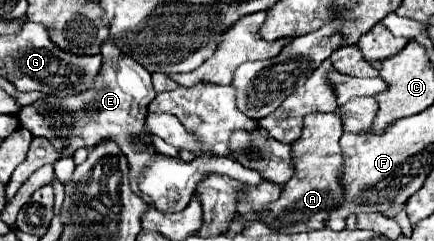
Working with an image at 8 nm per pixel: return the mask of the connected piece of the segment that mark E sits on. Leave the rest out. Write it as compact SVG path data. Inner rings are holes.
M105 41L101 47L103 55L103 69L91 89L71 97L55 97L49 95L47 99L39 99L33 105L27 105L19 111L19 121L25 129L29 129L35 137L51 139L53 147L67 147L66 153L55 163L55 175L61 183L71 181L71 173L75 168L73 155L79 148L94 149L99 141L111 139L115 141L121 151L127 155L131 165L131 187L139 197L143 197L149 205L163 213L175 213L189 205L191 197L199 181L209 175L227 175L231 179L239 179L247 185L261 185L265 179L249 167L243 167L239 161L231 157L197 157L193 161L165 157L155 151L149 135L143 131L147 105L157 95L151 83L151 73L139 65L133 57L123 53L113 41Z

